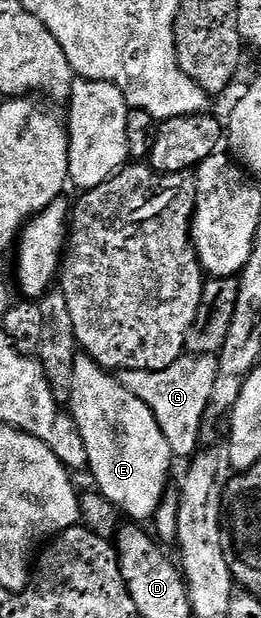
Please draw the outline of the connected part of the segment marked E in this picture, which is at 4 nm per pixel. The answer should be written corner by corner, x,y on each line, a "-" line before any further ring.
87,355
77,356
73,363
72,394
66,404
70,416
81,433
82,441
88,456
87,468
92,471
96,480
99,496
109,501
121,514
129,513
131,520
144,523
144,520
155,518
156,509
166,496
164,488
168,485
168,472
172,469
174,458
170,451
170,443
166,443
166,435
158,427
150,407
142,403
109,370

